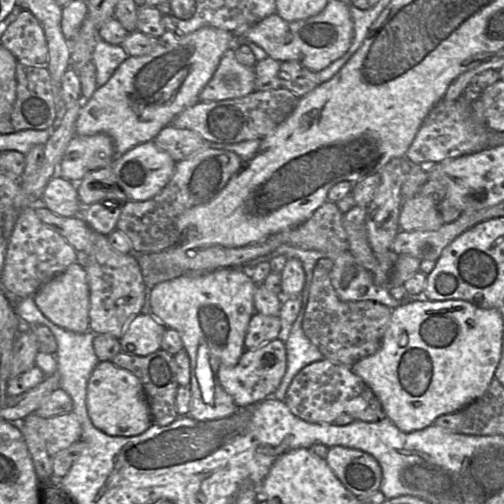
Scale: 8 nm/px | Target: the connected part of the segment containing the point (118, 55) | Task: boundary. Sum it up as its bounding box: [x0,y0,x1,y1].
[92,38,128,86]

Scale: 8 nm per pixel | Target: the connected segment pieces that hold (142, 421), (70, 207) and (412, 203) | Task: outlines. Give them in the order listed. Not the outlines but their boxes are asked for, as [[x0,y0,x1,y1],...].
[[86,361,153,436],[41,174,83,217],[399,194,443,231]]

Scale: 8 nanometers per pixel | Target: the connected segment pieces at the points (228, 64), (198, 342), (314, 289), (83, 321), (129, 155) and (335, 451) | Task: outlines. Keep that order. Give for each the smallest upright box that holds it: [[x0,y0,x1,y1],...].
[[199,47,255,102],[147,267,256,421],[302,258,392,367],[32,263,90,333],[111,141,176,201],[325,445,382,499]]

